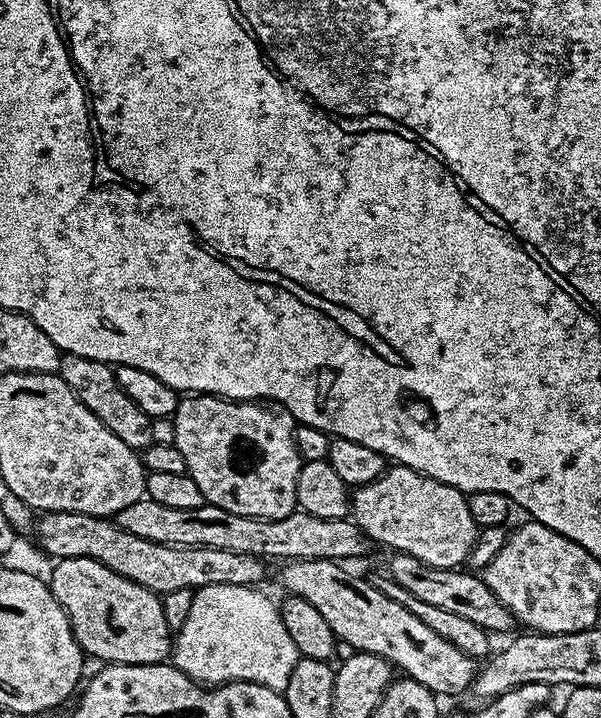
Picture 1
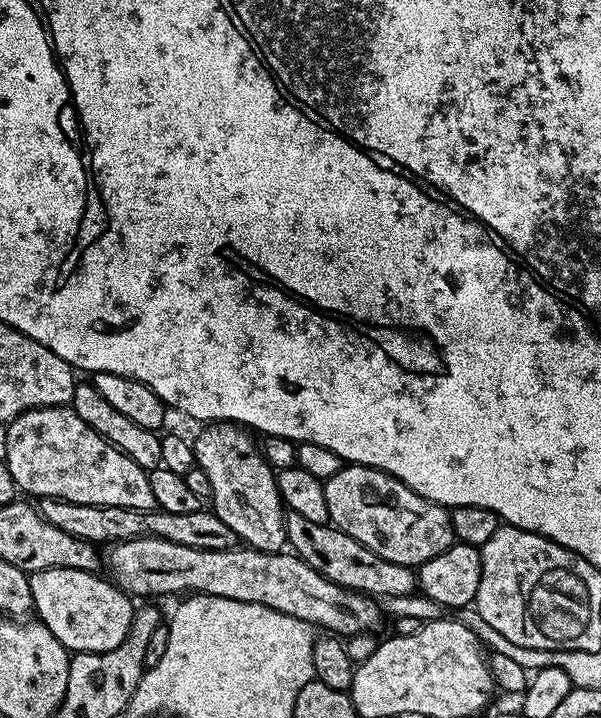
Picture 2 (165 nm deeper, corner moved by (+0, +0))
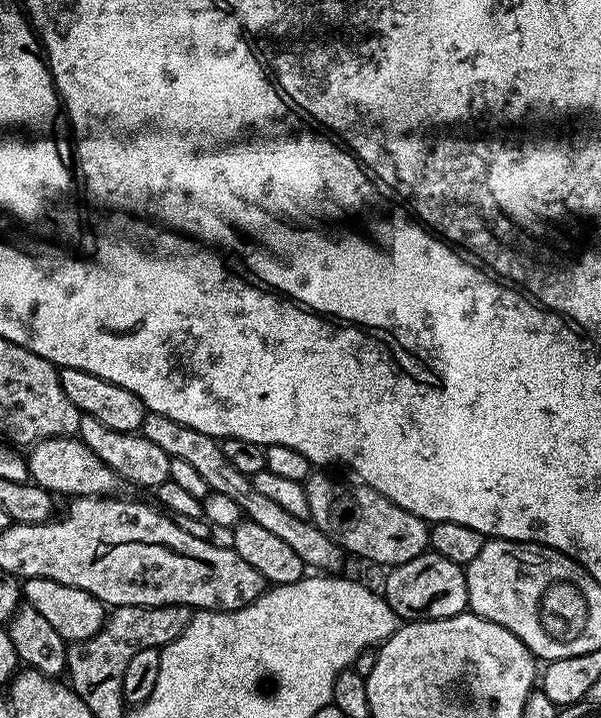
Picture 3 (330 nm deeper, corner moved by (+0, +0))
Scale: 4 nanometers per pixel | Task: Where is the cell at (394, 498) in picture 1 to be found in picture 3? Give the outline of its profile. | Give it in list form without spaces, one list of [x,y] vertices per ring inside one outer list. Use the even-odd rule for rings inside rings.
[[[319,474],[309,476],[304,489],[306,498],[310,501],[311,523],[327,534],[335,544],[339,544],[345,553],[352,555],[353,552],[354,555],[361,556],[364,560],[373,560],[376,564],[395,566],[402,562],[410,562],[410,558],[418,558],[422,553],[429,551],[429,525],[421,516],[410,514],[410,510],[390,502],[390,498],[378,494],[373,488],[359,487],[355,488],[352,484],[331,484],[330,481],[323,480]]]

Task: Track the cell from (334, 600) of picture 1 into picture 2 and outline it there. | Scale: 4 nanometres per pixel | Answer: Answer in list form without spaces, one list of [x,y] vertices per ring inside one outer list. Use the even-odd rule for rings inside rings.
[[[142,536],[135,540],[121,540],[109,552],[112,553],[106,556],[107,575],[120,591],[136,598],[172,596],[175,592],[230,598],[273,608],[313,626],[321,624],[324,630],[344,638],[366,631],[372,620],[380,616],[373,597],[363,592],[351,592],[322,578],[322,574],[305,560],[284,550],[257,552],[255,548],[237,546],[199,552],[190,546],[178,546],[178,542],[160,540],[157,536]]]

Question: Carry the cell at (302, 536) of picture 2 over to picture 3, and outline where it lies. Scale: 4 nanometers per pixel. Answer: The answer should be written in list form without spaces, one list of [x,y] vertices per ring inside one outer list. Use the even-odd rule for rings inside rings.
[[[148,412],[145,415],[142,435],[150,438],[150,442],[154,442],[161,450],[166,450],[166,454],[172,459],[181,459],[187,465],[194,466],[209,490],[218,494],[227,494],[233,502],[237,503],[247,519],[254,521],[265,530],[270,530],[274,538],[282,538],[282,542],[286,542],[286,546],[290,546],[290,550],[294,550],[294,554],[298,554],[298,558],[302,558],[302,562],[309,569],[320,574],[336,574],[343,569],[340,567],[346,559],[344,549],[339,544],[335,544],[322,530],[318,530],[315,524],[294,518],[294,514],[287,513],[286,510],[282,510],[282,506],[276,505],[270,498],[254,490],[252,477],[240,473],[238,468],[226,458],[221,448],[221,441],[217,437],[202,434],[202,430],[194,430],[182,422],[174,422],[166,418],[166,414],[157,412]]]

